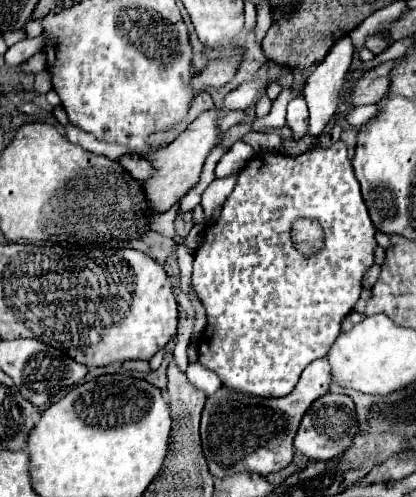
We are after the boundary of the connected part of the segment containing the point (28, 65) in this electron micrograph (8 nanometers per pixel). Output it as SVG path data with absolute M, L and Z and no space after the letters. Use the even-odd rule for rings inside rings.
M38 52L31 58L26 60L22 66L22 70L26 73L38 74L47 68L46 55L44 52Z

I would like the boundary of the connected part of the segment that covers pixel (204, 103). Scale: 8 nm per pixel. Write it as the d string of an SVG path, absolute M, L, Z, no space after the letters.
M200 92L200 94L196 94L196 98L194 98L192 106L190 106L186 124L190 124L192 120L196 120L196 118L200 116L200 112L204 112L204 110L208 110L208 108L212 108L212 106L214 106L214 102L212 102L212 98L210 98L208 92Z

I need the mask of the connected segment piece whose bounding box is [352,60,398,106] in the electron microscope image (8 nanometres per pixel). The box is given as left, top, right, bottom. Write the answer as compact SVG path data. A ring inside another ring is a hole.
M398 60L382 62L372 68L368 74L360 76L352 90L352 104L378 104L390 90L390 72L398 66Z

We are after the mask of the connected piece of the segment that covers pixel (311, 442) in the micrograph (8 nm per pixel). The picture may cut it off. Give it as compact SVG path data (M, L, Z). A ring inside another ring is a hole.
M324 394L304 414L298 434L294 438L294 448L296 452L316 462L330 460L330 458L336 458L338 454L344 454L344 450L352 448L356 434L358 434L358 416L356 416L354 400L346 394Z

